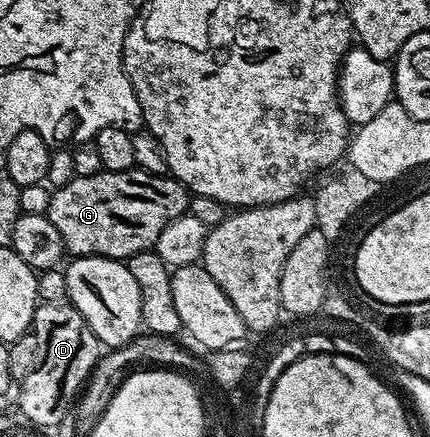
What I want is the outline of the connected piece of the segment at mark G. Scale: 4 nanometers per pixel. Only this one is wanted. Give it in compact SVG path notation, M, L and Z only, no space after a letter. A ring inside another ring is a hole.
M100 171L98 175L76 177L69 185L54 188L51 192L46 217L53 221L57 233L61 233L64 248L72 256L100 255L106 259L125 261L133 253L152 250L161 237L161 229L178 215L188 214L189 192L178 179L167 175L151 175L147 171Z

